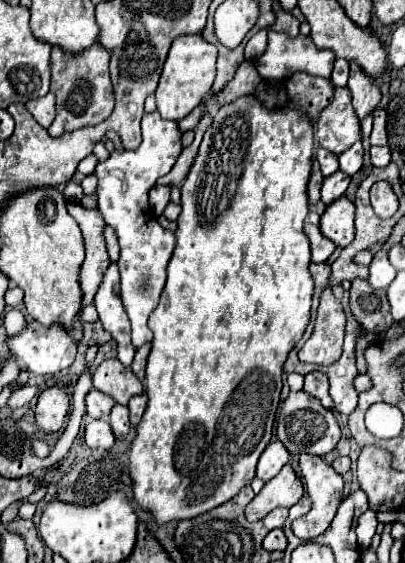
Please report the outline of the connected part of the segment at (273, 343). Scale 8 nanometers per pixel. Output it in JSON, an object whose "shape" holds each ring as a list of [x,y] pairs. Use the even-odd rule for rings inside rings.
{"shape":[[[254,95],[240,97],[222,109],[214,111],[212,127],[204,133],[198,155],[190,167],[190,173],[182,185],[182,213],[178,217],[176,229],[176,249],[168,263],[168,279],[162,291],[160,303],[150,315],[148,327],[154,333],[152,349],[148,355],[146,367],[146,395],[148,407],[142,421],[136,427],[136,437],[130,443],[128,451],[128,473],[132,479],[132,495],[134,501],[146,509],[158,525],[166,525],[170,521],[194,519],[206,511],[216,509],[218,505],[230,501],[238,491],[252,483],[256,475],[256,463],[260,453],[266,449],[272,437],[274,415],[280,401],[282,389],[282,365],[288,353],[294,349],[296,341],[300,341],[308,321],[310,321],[310,301],[314,293],[312,275],[308,271],[310,265],[310,243],[302,231],[304,219],[308,215],[308,197],[306,183],[312,167],[312,147],[314,147],[314,129],[312,123],[292,107],[284,111],[268,111],[264,109]]]}

